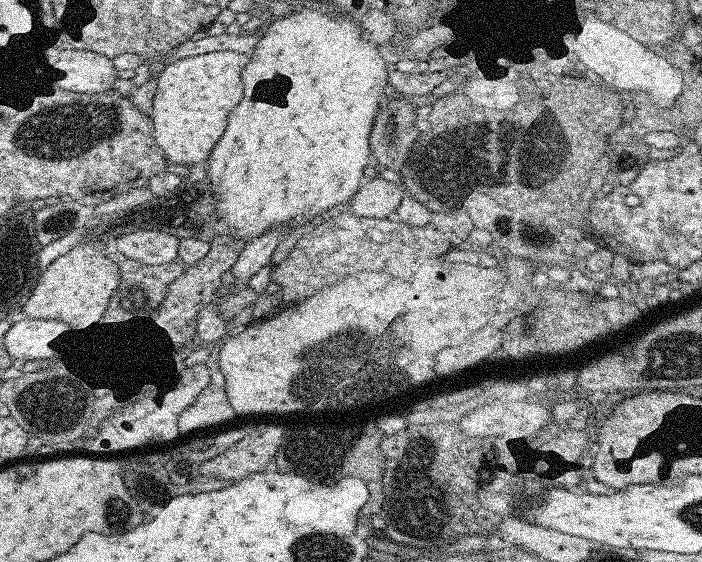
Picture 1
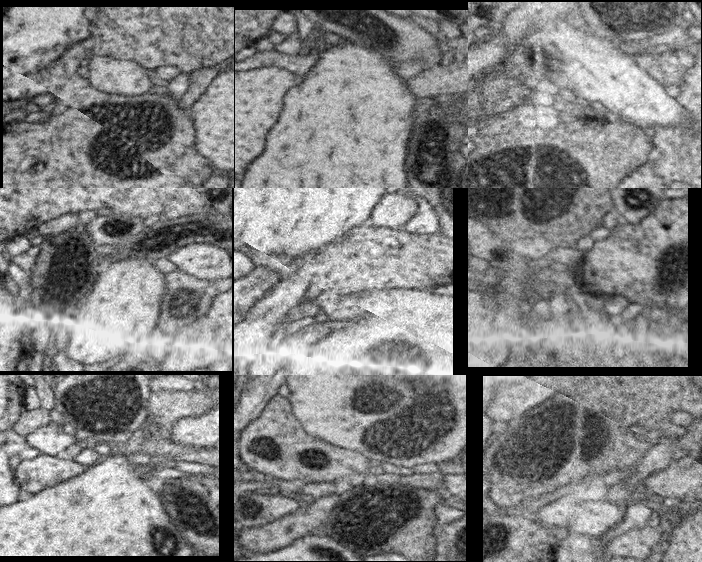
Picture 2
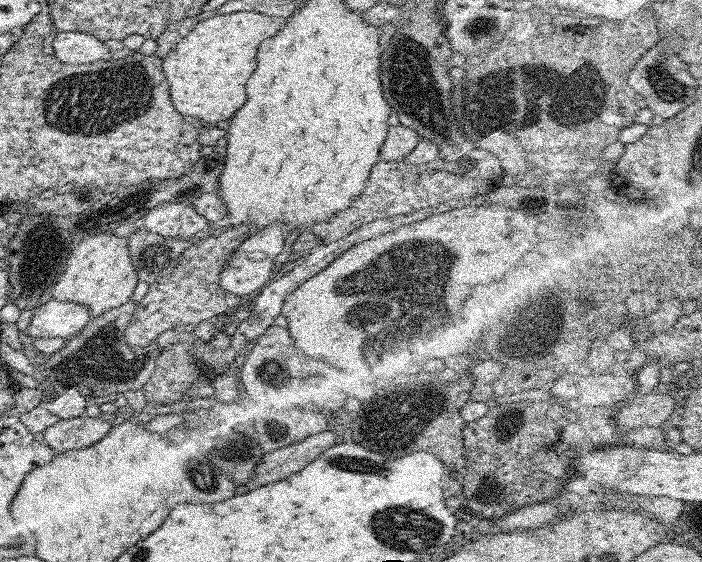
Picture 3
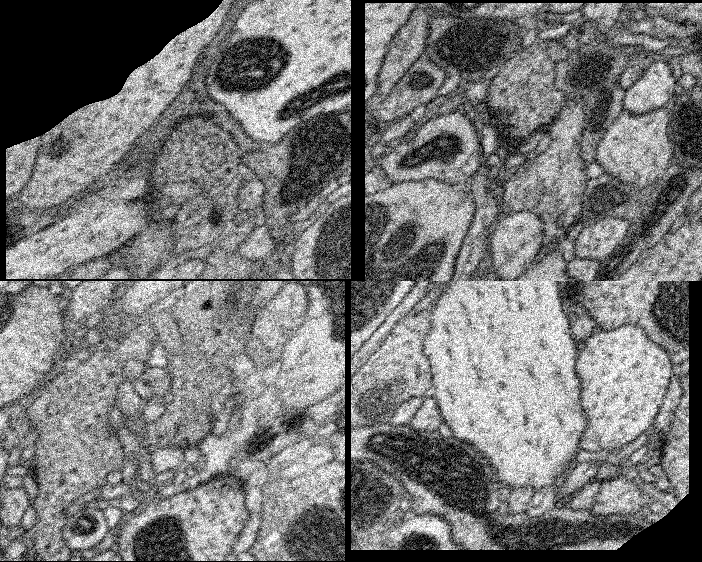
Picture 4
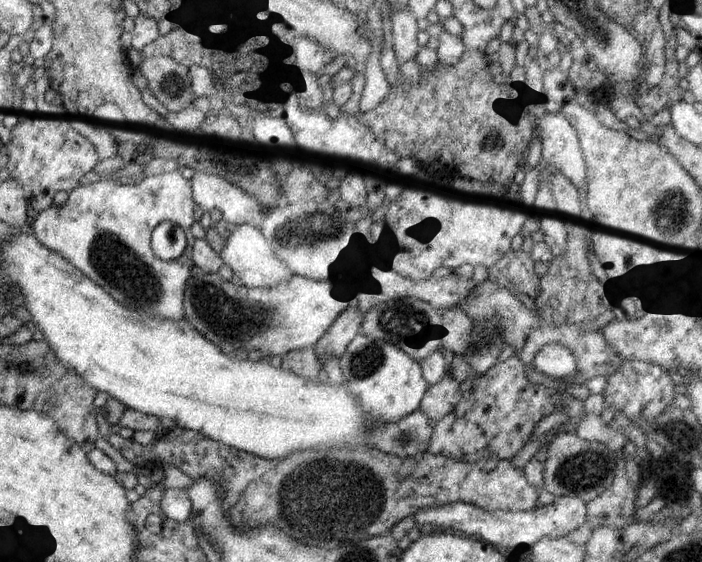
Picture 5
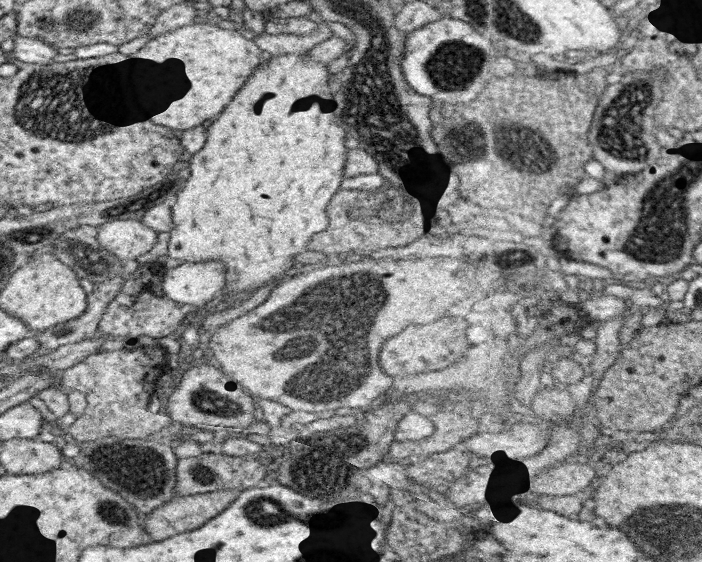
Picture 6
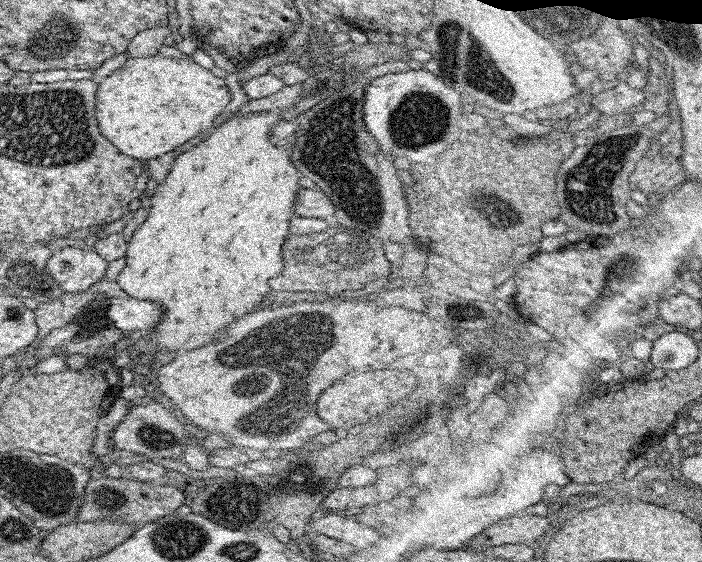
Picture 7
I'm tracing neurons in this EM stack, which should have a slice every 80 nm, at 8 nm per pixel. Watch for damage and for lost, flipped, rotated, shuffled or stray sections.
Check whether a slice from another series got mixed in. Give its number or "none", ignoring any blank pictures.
5

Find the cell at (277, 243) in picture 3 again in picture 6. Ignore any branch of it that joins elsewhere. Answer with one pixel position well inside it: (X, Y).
(191, 285)

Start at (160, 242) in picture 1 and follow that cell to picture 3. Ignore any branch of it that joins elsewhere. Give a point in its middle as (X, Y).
(174, 220)

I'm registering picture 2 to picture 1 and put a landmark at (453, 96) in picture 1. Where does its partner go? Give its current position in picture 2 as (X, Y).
(495, 119)

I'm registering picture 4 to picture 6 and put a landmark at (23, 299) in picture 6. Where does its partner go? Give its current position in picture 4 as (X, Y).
(649, 121)

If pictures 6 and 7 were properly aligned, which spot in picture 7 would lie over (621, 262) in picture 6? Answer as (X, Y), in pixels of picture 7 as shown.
(576, 328)

